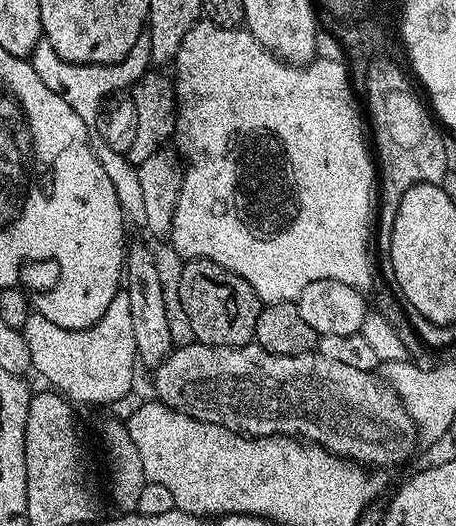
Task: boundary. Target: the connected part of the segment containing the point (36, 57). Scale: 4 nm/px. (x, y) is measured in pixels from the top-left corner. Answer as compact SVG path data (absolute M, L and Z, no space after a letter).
M149 28L142 29L139 39L136 39L135 46L122 61L110 65L76 64L73 61L66 61L56 55L52 43L44 39L39 41L34 52L28 58L31 67L40 75L40 83L47 85L48 89L56 95L60 95L72 107L87 125L97 120L98 112L103 102L114 92L123 92L130 85L134 84L151 66L151 33Z

